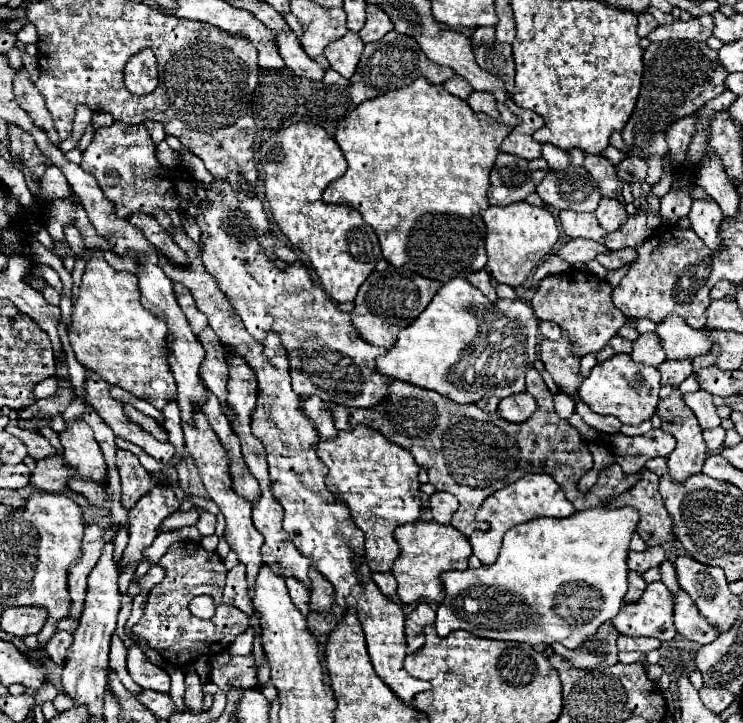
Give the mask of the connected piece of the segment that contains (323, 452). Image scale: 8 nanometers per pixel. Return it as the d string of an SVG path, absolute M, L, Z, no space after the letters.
M358 426L350 432L340 432L336 438L320 440L320 460L328 466L326 486L336 500L346 502L354 524L366 536L366 562L374 572L388 572L400 554L394 542L394 528L406 522L416 522L420 516L420 466L410 452L388 442L378 430Z

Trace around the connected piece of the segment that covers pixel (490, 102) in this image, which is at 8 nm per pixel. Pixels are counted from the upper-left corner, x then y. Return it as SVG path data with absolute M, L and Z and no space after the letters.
M472 92L472 96L468 96L466 102L470 108L474 108L474 112L484 112L494 120L498 120L498 116L500 116L494 96L488 92Z

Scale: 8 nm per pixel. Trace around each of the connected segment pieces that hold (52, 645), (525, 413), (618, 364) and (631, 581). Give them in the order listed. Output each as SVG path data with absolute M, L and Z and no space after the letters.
M58 630L58 632L52 636L52 640L48 640L46 652L48 652L48 656L52 658L52 662L64 664L66 652L68 652L70 646L72 646L72 634L66 632L66 630Z
M528 392L502 398L498 404L498 414L510 422L526 422L534 414L534 410L536 400Z
M618 354L608 358L602 364L596 364L592 372L584 378L582 388L578 390L580 398L598 414L612 414L622 424L638 426L642 420L652 418L658 406L660 376L654 366L634 362L630 354Z
M628 572L628 592L626 592L624 600L630 600L630 602L638 600L642 596L644 588L646 588L644 578L638 576L638 572Z

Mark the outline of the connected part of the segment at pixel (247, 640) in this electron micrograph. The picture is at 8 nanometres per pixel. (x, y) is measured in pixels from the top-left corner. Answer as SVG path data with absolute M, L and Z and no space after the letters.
M252 628L246 629L244 634L240 634L240 636L228 646L228 652L230 652L230 654L250 654L253 638L254 632L252 632Z

